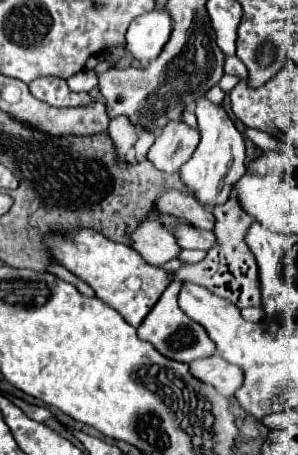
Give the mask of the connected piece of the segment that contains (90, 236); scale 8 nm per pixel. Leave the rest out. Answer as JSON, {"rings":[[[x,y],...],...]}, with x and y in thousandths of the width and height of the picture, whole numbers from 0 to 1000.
{"rings":[[[242,501],[221,510],[215,527],[174,527],[161,514],[148,523],[148,541],[188,580],[282,615],[322,642],[322,655],[396,681],[450,721],[483,703],[483,695],[570,624],[564,598],[490,580],[436,541],[362,527],[342,510],[309,501]]]}

